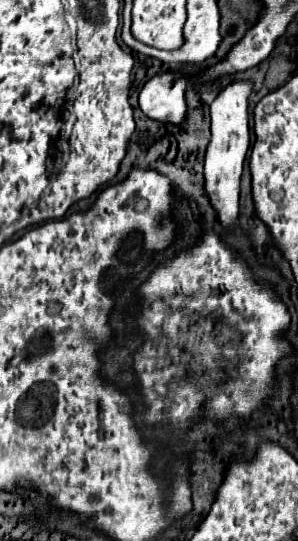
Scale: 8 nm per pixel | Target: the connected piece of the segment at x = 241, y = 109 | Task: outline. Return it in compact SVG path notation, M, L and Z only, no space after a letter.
M232 80L228 86L220 90L216 100L210 104L210 120L212 120L212 140L206 150L204 162L204 178L208 198L212 198L212 206L218 212L218 220L230 230L238 218L238 194L240 194L240 176L244 158L250 146L250 128L248 128L248 98L254 90L252 80Z

